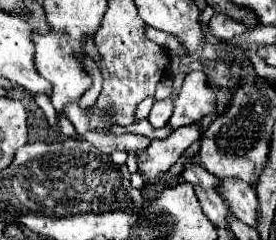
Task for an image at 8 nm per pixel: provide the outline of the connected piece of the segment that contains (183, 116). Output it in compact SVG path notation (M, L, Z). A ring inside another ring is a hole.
M191 71L181 87L181 93L177 95L173 103L173 115L169 119L169 125L173 129L191 125L201 121L205 115L213 113L213 91L205 85L205 73L203 71Z

